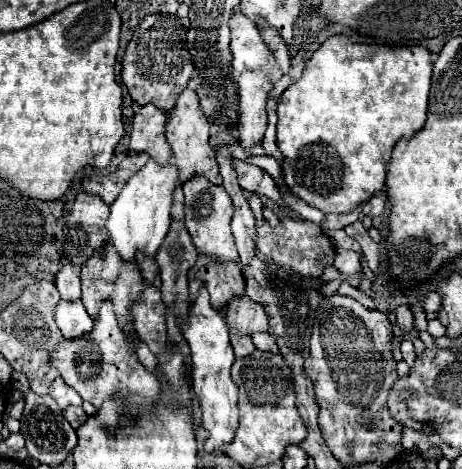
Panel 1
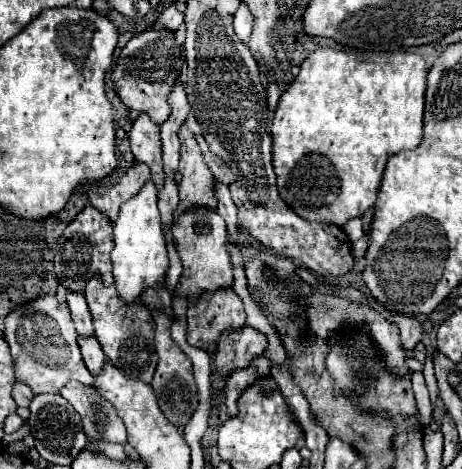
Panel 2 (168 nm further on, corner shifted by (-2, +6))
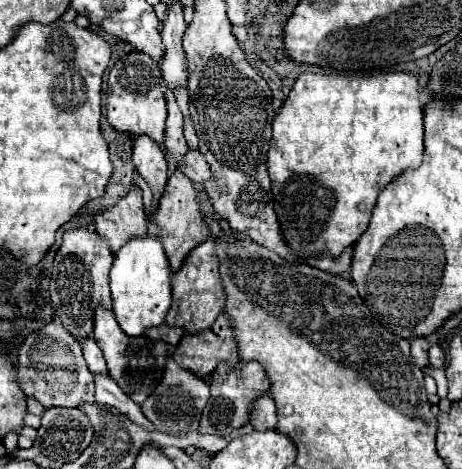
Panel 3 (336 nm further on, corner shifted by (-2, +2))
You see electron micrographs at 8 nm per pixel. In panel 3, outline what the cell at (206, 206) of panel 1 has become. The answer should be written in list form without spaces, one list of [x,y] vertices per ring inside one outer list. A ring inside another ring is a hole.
[[[208,238],[200,242],[182,262],[182,266],[172,272],[172,306],[166,316],[166,324],[180,326],[186,332],[200,332],[210,328],[226,304],[226,292],[220,278],[220,260],[214,254],[214,240]]]

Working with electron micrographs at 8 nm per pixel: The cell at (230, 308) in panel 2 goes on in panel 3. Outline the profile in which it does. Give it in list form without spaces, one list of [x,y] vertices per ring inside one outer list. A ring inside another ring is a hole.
[[[222,312],[208,330],[184,334],[174,350],[174,358],[180,366],[194,370],[198,376],[212,374],[222,360],[234,366],[234,362],[238,362],[238,344],[234,328],[230,326],[230,316]]]

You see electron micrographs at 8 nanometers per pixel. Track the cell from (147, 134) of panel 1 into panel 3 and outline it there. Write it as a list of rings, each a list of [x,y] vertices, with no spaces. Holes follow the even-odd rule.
[[[146,134],[134,138],[132,146],[132,162],[136,166],[136,172],[146,180],[154,194],[152,208],[158,206],[158,200],[164,192],[166,180],[168,180],[168,166],[164,160],[164,152],[158,142],[148,138]]]

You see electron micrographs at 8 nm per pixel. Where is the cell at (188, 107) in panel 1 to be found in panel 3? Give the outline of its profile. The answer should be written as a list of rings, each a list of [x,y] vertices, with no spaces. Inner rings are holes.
[[[178,168],[168,178],[168,186],[166,186],[162,198],[160,198],[158,210],[154,212],[154,222],[148,224],[148,232],[154,234],[156,238],[160,238],[172,270],[178,270],[178,266],[182,264],[182,258],[186,258],[186,254],[198,242],[202,242],[202,240],[206,240],[210,236],[208,222],[206,222],[206,218],[202,216],[202,210],[200,210],[198,192],[196,192],[194,184],[190,182],[190,178],[186,178],[186,174],[182,172],[182,168]]]

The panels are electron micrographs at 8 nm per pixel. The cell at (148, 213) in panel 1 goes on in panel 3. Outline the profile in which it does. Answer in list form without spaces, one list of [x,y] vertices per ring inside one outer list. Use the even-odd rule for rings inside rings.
[[[134,236],[116,254],[110,268],[110,290],[114,302],[114,314],[120,328],[128,336],[144,334],[148,326],[158,326],[164,322],[170,308],[172,286],[170,286],[170,262],[164,254],[162,242],[156,236]]]

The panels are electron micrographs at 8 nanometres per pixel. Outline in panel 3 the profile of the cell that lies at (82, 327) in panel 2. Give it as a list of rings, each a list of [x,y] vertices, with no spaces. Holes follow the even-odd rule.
[[[86,336],[80,344],[82,344],[82,352],[84,352],[84,360],[86,360],[88,368],[90,368],[92,372],[108,372],[108,370],[106,370],[104,356],[102,356],[102,350],[100,350],[100,346],[96,344],[96,340],[90,338],[90,336]]]

